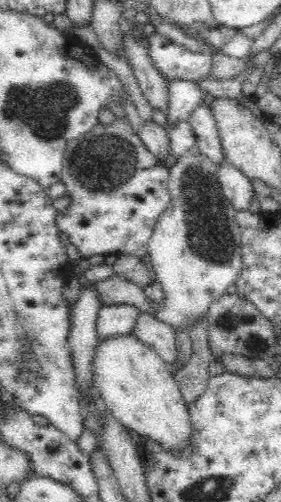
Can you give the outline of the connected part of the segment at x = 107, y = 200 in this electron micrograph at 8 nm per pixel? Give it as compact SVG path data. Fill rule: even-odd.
M125 118L121 121L116 119L109 126L97 124L90 132L67 144L62 161L61 181L65 183L66 195L71 197L72 203L57 213L56 224L75 246L81 259L88 259L92 255L107 256L110 252L136 255L139 258L148 253L148 241L155 221L171 201L168 168L174 165L177 159L167 160L167 151L167 130L156 125L151 119L145 120L145 125L138 134L133 132Z

